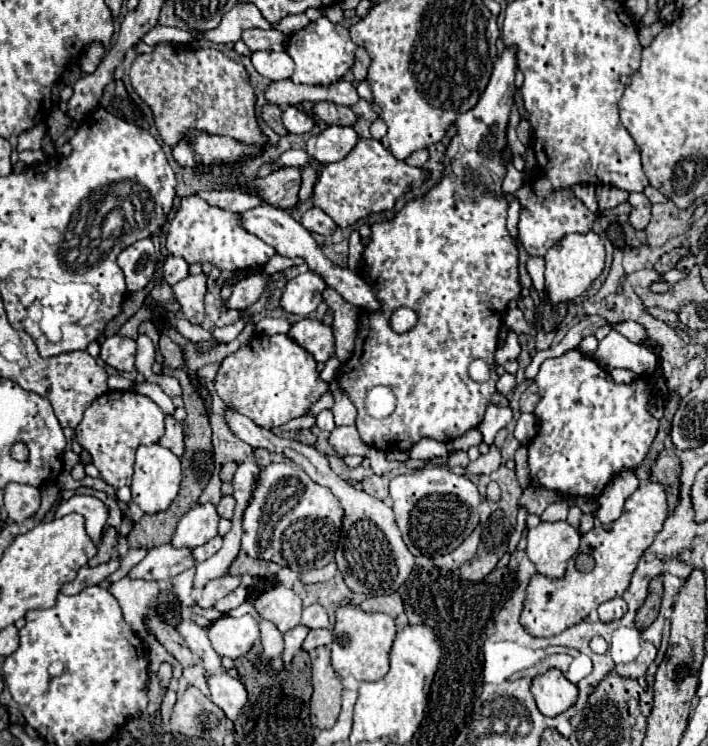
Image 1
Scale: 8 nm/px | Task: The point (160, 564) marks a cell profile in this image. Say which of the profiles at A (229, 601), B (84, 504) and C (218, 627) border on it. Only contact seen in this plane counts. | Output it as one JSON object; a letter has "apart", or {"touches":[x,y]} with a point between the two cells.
{"A":"apart","B":"apart","C":"apart"}

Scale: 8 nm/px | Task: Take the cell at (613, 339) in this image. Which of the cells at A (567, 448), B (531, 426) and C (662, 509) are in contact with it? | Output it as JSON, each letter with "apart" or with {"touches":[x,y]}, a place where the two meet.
{"A":{"touches":[600,365]},"B":"apart","C":"apart"}

